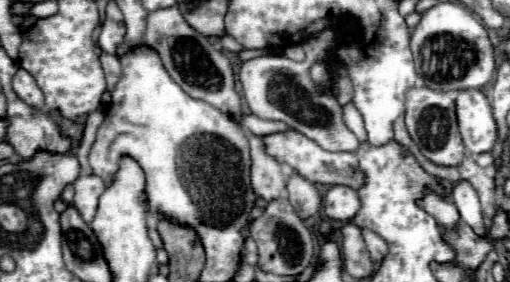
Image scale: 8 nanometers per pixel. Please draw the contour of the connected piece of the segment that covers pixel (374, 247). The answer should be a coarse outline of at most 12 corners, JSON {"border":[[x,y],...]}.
{"border":[[362,230],[372,260],[378,264],[388,252],[386,242],[372,230]]}

